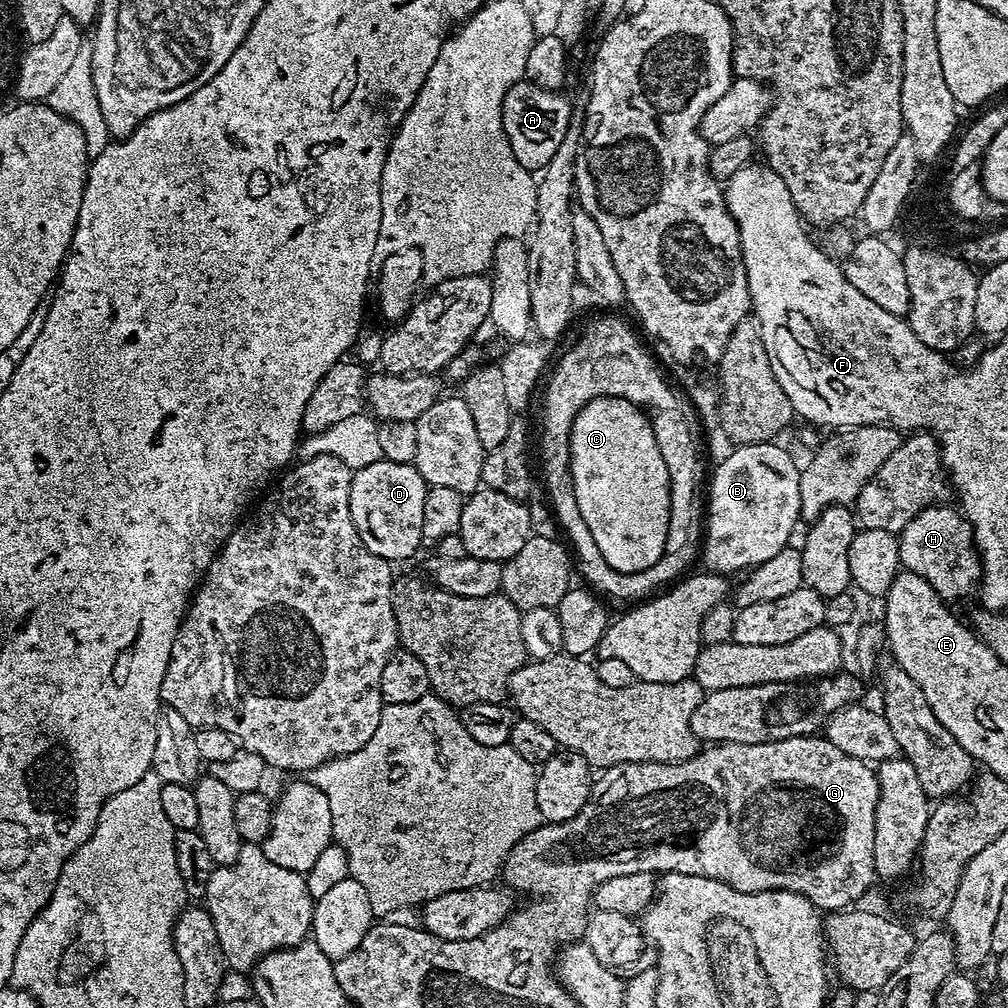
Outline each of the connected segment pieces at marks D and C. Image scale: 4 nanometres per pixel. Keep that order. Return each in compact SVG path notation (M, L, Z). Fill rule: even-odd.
M385 458L359 469L355 473L354 484L359 499L360 496L364 499L362 520L374 550L389 562L410 559L419 550L420 543L426 540L424 519L428 517L430 485L424 480L424 475L416 469L415 463L403 464Z
M600 396L596 400L590 401L587 406L577 414L575 422L572 424L572 476L573 492L577 498L578 510L581 511L582 518L590 528L598 548L602 550L602 556L614 570L623 572L642 572L648 567L654 566L663 558L668 548L668 527L670 526L670 510L672 509L672 479L668 473L668 466L662 456L662 450L656 441L656 430L651 419L646 417L645 409L631 400L623 400L621 396Z

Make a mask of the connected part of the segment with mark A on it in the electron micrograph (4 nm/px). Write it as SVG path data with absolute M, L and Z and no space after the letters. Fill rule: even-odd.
M515 84L504 99L504 129L508 141L514 150L514 158L518 158L520 165L529 170L543 170L548 167L554 154L558 154L558 146L562 146L562 138L566 138L573 118L572 104L564 94L547 92L535 84Z

